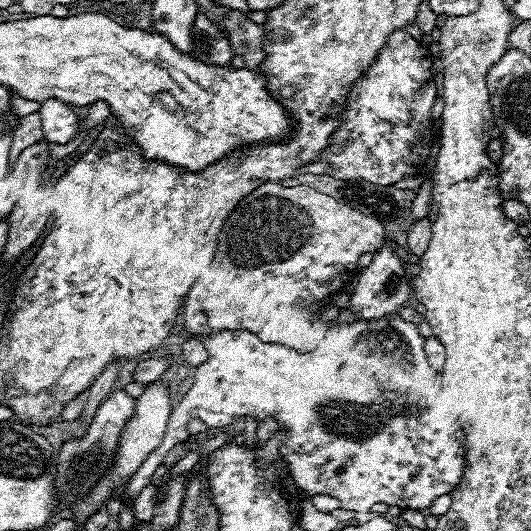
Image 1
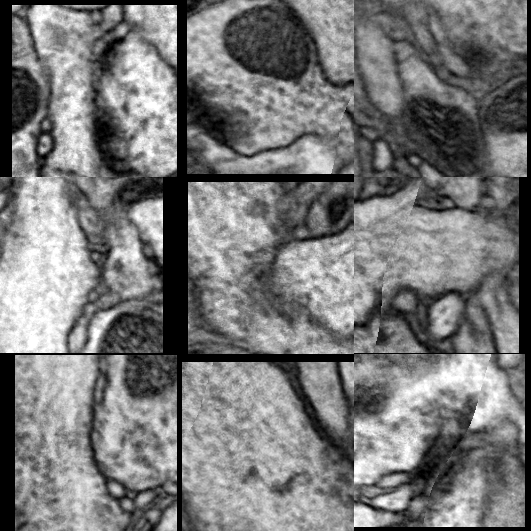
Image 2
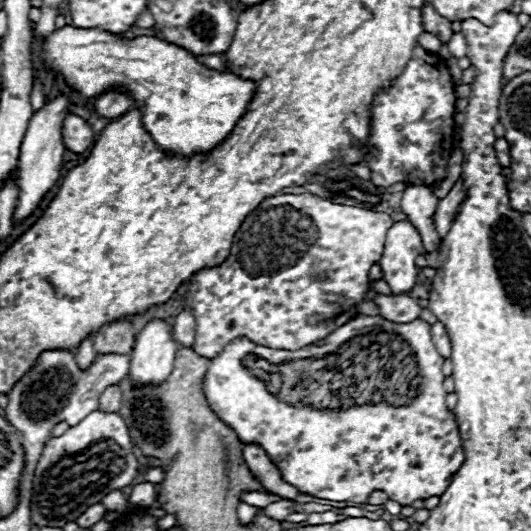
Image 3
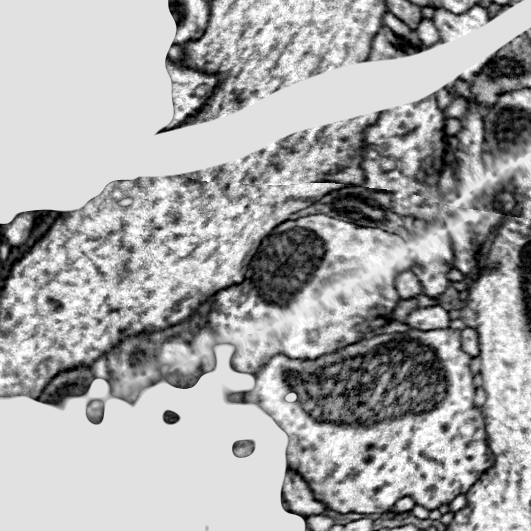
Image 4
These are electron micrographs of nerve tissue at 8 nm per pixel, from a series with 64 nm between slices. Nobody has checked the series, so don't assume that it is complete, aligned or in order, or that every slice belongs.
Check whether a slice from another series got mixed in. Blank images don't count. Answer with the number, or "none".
none

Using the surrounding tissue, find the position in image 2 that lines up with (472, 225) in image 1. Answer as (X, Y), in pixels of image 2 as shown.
(40, 214)

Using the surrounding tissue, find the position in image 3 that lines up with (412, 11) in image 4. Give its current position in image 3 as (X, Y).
(444, 27)

